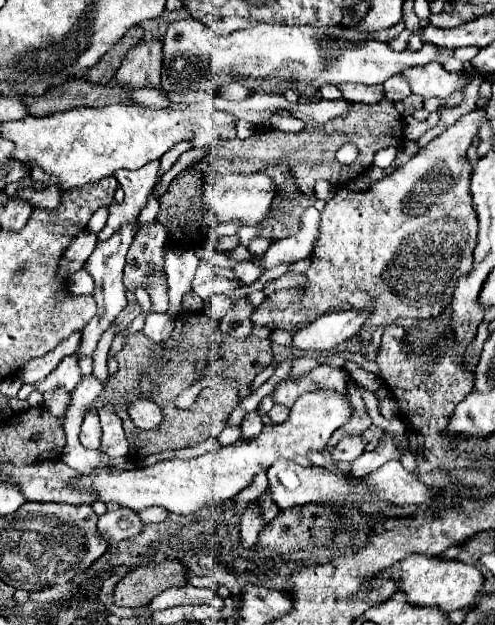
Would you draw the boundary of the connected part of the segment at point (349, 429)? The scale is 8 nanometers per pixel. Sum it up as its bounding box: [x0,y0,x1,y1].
[327,386,371,450]

